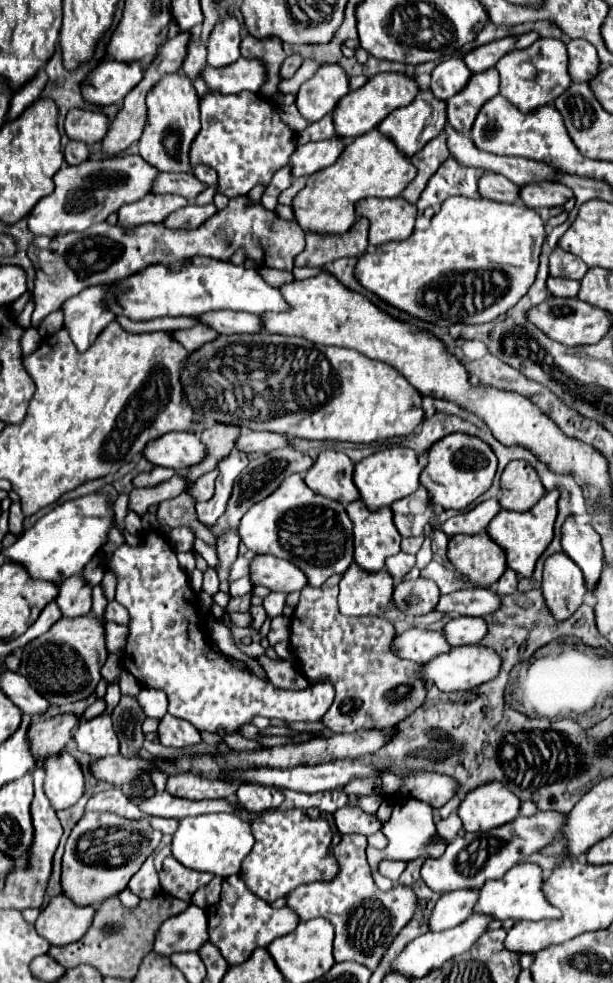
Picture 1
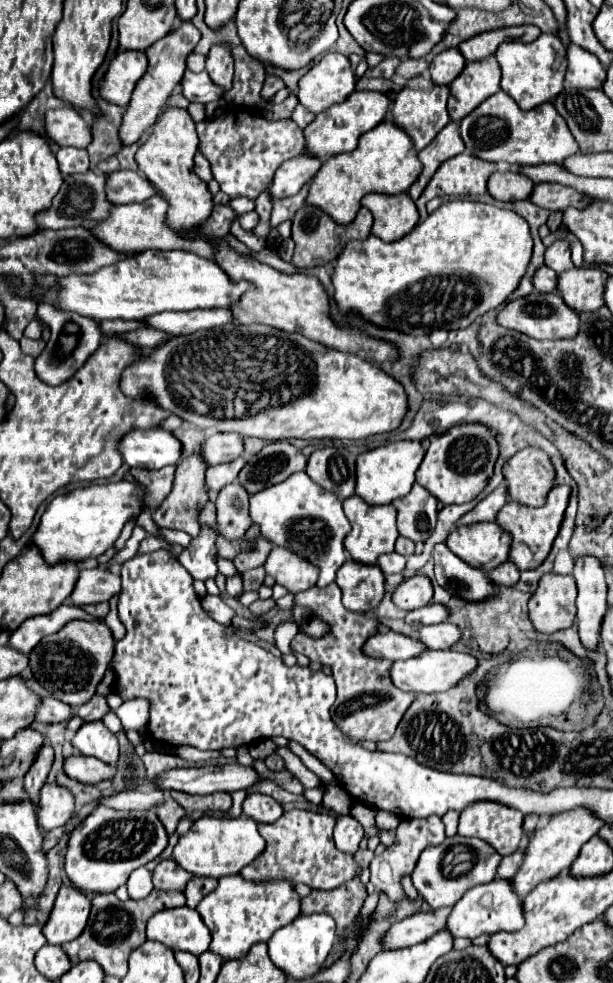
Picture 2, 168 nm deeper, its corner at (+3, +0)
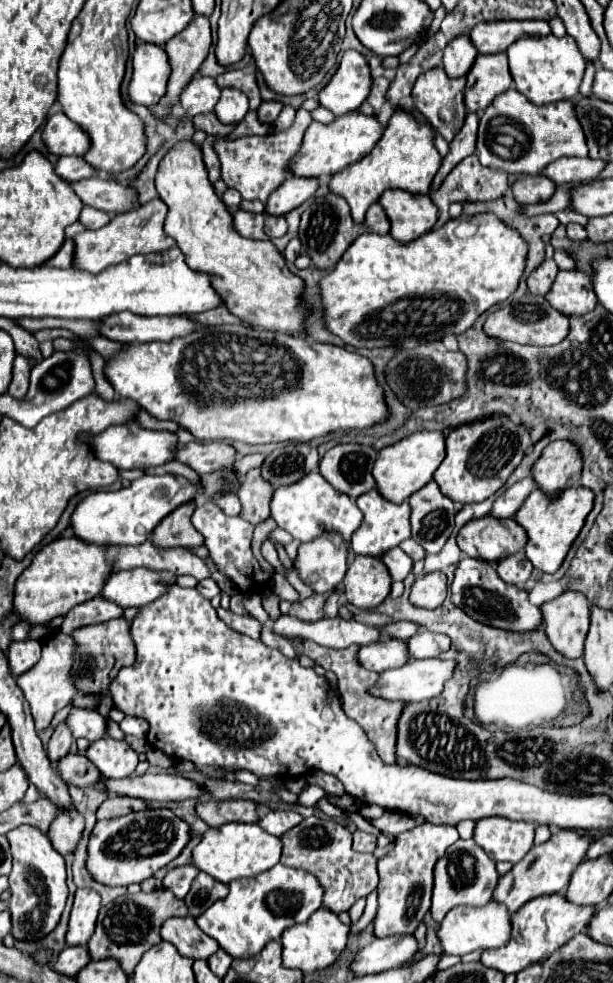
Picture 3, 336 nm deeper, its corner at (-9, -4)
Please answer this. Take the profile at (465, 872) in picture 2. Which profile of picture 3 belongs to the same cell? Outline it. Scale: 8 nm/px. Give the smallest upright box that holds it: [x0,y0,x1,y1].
[430,840,498,922]

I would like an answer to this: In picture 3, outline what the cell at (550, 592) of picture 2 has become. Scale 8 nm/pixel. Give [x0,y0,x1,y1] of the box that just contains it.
[542,592,590,658]

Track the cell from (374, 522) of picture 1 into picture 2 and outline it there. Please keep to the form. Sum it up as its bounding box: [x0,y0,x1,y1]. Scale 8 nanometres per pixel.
[342,496,398,564]

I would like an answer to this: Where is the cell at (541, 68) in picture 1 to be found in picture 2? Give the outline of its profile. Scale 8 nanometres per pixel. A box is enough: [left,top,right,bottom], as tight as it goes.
[496,34,566,110]

